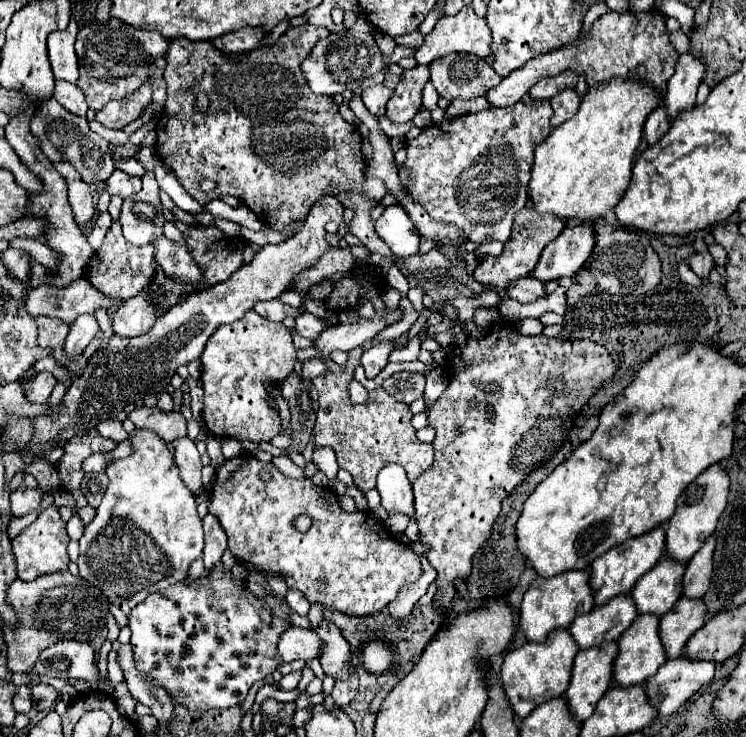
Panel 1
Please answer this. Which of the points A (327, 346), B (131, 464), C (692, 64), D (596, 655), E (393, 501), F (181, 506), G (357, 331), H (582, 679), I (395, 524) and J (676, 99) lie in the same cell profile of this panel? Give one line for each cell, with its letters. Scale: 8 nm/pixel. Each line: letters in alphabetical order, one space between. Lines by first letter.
A G
B F
C J
D H
E
I

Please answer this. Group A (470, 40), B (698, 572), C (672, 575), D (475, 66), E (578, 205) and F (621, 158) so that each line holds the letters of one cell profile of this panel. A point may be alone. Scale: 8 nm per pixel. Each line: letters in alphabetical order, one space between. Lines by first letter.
A
B
C
D
E F

